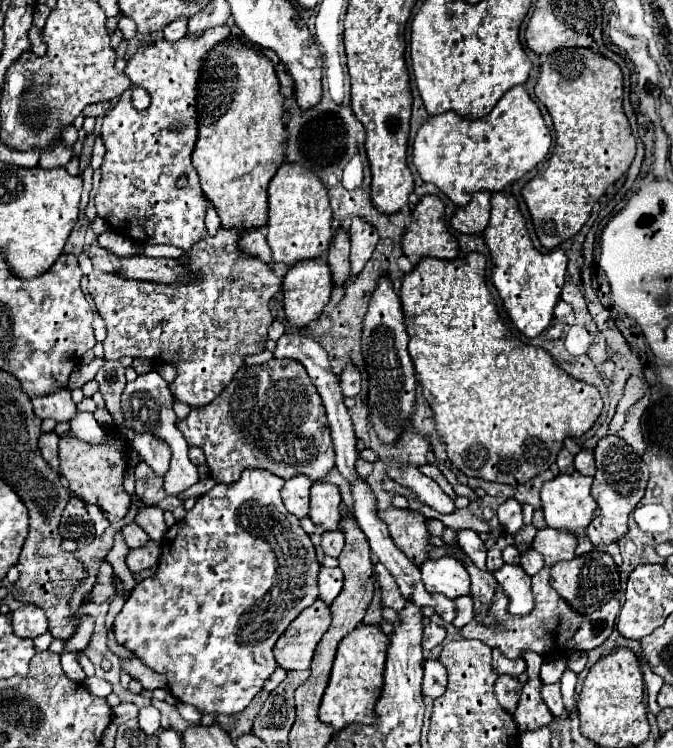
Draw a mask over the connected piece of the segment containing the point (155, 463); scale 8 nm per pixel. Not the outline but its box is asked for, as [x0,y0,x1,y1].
[132,432,170,476]

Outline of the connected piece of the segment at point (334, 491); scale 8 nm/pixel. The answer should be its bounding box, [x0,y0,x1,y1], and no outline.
[310,482,342,530]

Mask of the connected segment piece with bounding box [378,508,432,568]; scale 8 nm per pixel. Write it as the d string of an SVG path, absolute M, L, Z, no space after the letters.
M386 508L378 512L378 518L384 520L384 524L390 528L394 544L398 544L406 558L420 568L428 560L426 552L430 552L432 548L432 544L428 542L430 534L426 530L426 518L408 508Z

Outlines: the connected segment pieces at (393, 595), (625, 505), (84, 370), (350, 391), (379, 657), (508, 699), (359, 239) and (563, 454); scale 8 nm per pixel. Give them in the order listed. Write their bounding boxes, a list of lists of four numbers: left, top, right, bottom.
[[376,564,406,612],[586,436,648,546],[68,358,104,390],[340,364,360,396],[320,626,388,732],[494,674,522,712],[348,218,378,276],[556,448,574,474]]

